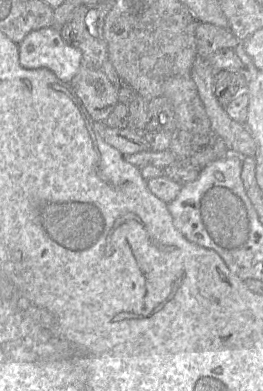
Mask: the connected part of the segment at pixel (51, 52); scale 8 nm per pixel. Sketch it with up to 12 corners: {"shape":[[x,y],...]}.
{"shape":[[54,27],[18,45],[22,68],[48,69],[68,84],[81,51]]}

